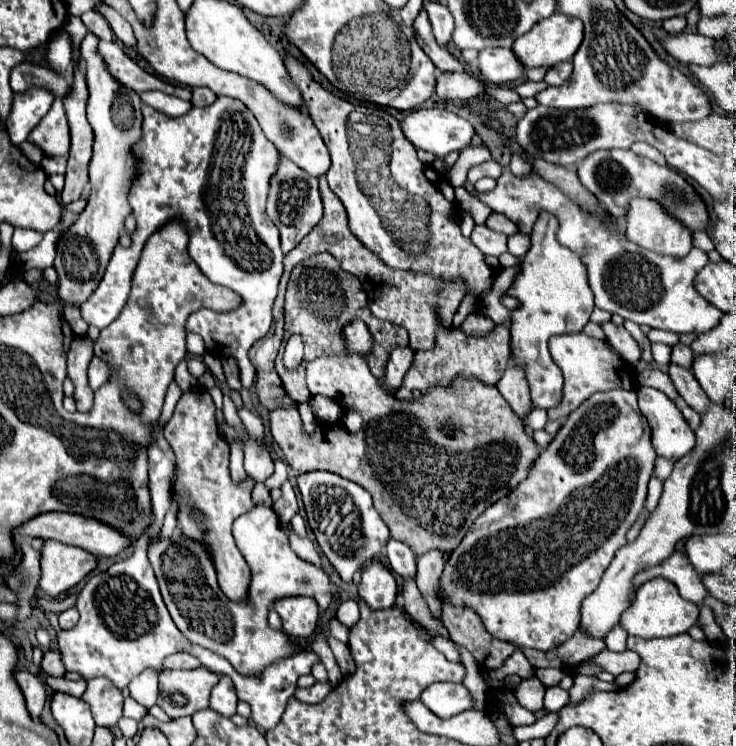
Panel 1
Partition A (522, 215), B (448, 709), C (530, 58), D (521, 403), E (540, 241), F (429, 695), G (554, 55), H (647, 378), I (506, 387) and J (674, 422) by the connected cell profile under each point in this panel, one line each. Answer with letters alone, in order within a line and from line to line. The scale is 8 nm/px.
A
B F
C G
D I
E
H
J

